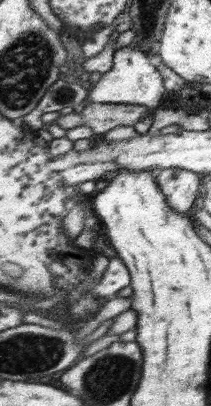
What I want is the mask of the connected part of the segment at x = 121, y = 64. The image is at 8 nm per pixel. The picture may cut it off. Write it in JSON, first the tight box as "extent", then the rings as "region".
{"extent":[86,45,168,109],"region":[[[128,45],[114,52],[113,66],[106,71],[97,84],[89,91],[86,102],[124,103],[147,106],[151,109],[160,107],[168,95],[164,88],[164,78],[160,70],[150,60],[150,55],[138,45]]]}

